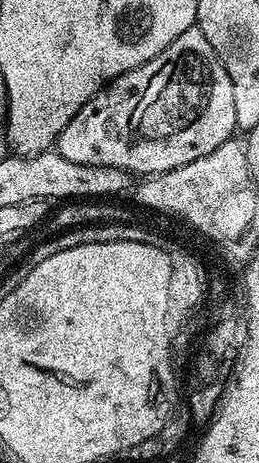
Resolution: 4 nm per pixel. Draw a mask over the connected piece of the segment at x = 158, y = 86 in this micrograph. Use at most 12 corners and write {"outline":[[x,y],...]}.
{"outline":[[194,28],[107,82],[57,137],[71,164],[152,176],[236,130]]}

